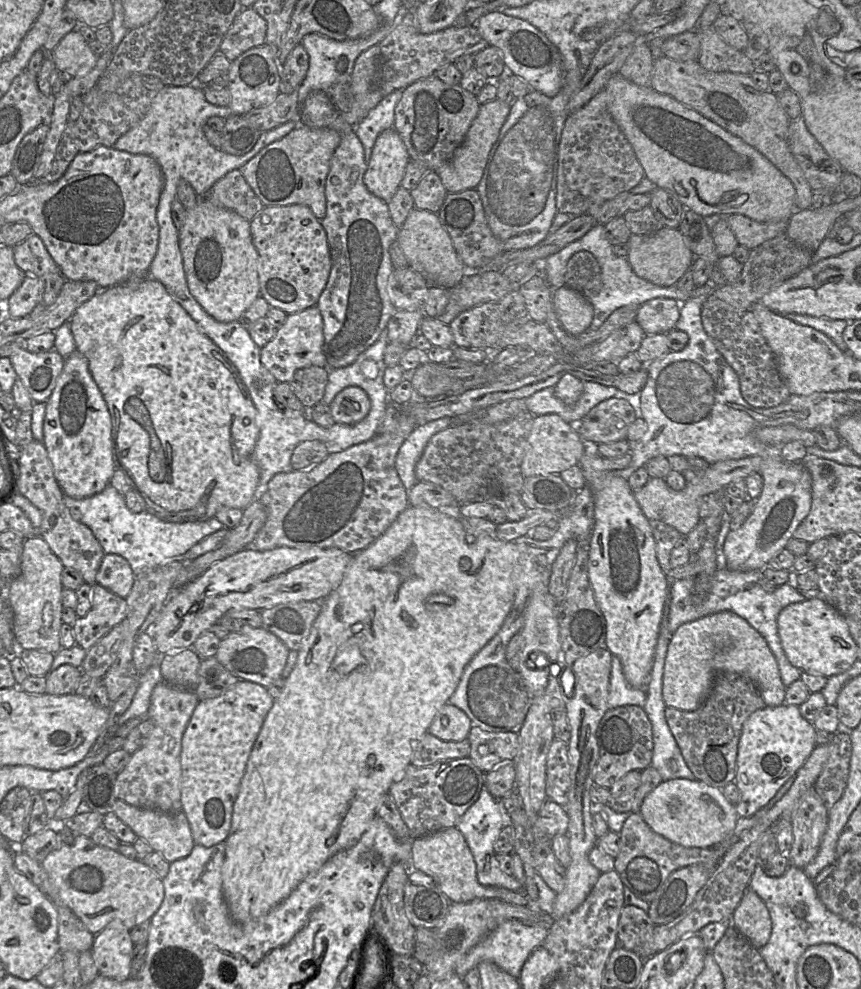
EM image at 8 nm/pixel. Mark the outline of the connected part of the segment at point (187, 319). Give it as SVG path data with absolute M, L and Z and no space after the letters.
M148 276L138 284L118 284L103 289L76 309L69 324L76 351L88 360L91 375L108 406L112 423L113 463L115 465L116 462L116 469L125 473L132 490L143 498L147 511L168 522L195 522L215 517L217 511L223 507L244 510L256 500L260 473L251 454L259 437L259 428L256 408L249 390L225 353L202 332L198 324L169 295L162 283Z

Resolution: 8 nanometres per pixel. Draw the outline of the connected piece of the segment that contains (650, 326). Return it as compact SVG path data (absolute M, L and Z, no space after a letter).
M654 298L639 306L635 321L646 335L667 333L676 328L680 303L670 298Z

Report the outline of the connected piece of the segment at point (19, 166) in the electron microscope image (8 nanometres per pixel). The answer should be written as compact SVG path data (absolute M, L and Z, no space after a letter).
M41 125L26 134L20 141L14 155L11 175L19 185L36 182L34 174L39 167L44 142L50 126Z

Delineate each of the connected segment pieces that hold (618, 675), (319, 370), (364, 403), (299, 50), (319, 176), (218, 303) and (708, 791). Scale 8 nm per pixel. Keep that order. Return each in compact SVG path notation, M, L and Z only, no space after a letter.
M613 656L607 699L608 709L626 705L636 705L643 708L646 699L647 689L638 689L630 686L624 677L620 660L616 656Z
M310 366L298 369L290 383L291 390L306 408L322 401L328 383L328 368Z
M357 386L344 388L330 404L335 423L347 425L363 420L368 415L370 407L371 403L367 393Z
M302 43L298 44L280 66L280 93L296 93L309 68L309 56Z
M299 124L286 137L260 151L240 171L264 206L305 205L321 221L327 209L326 182L340 141L336 130Z
M199 197L196 206L186 210L184 225L179 230L179 247L190 293L216 321L221 323L238 321L260 296L259 254L253 244L250 221L237 213Z
M675 778L661 782L644 799L639 814L647 825L669 841L687 848L711 848L733 832L739 815L722 789L697 779Z

